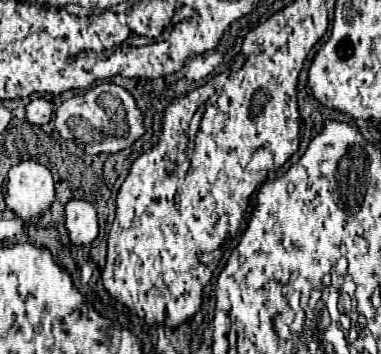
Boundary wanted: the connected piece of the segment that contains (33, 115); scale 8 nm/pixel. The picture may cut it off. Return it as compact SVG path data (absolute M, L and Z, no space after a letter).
M37 98L37 100L31 100L27 104L27 114L25 118L31 122L31 124L47 124L53 116L53 104L47 102L45 98Z

